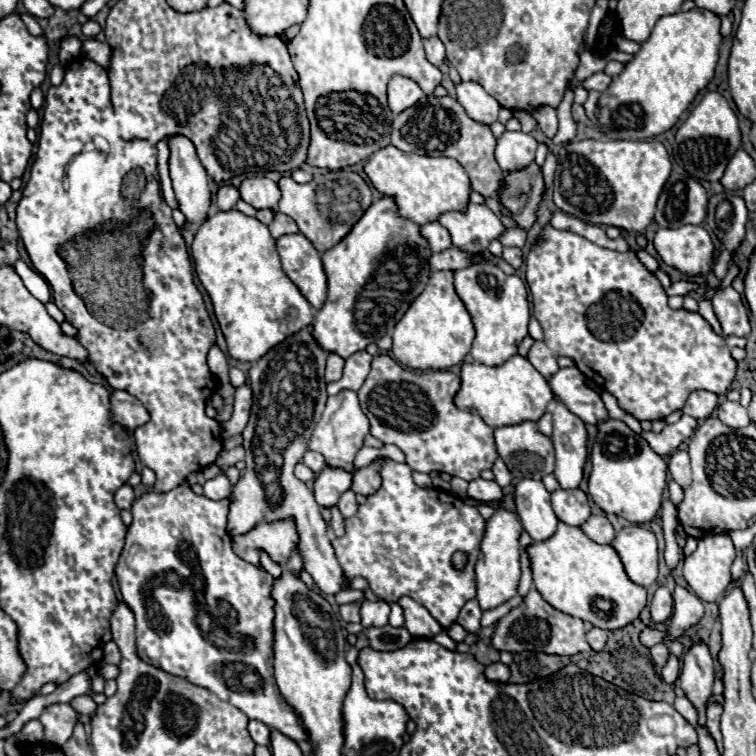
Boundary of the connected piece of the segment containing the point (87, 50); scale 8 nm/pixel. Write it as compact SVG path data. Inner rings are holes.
M90 38L83 42L82 51L85 57L96 61L104 69L108 69L108 61L110 61L112 50L107 43Z

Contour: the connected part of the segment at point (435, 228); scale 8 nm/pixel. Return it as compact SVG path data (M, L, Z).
M438 221L434 223L428 223L428 225L422 225L422 235L428 239L432 251L444 251L452 245L452 239L450 239L450 233L448 229L444 229Z

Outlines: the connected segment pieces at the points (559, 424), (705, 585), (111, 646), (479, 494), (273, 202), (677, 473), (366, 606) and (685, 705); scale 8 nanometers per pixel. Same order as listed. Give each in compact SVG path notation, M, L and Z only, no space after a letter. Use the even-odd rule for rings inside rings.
M562 401L556 403L552 415L552 443L556 449L554 477L562 489L574 489L584 477L588 431L584 421L580 421L580 417L576 417Z
M730 535L702 537L696 551L684 559L684 579L702 601L720 601L732 583L730 567L734 559L736 549Z
M114 641L106 643L106 647L104 647L104 661L112 663L112 665L118 665L120 659L122 659L122 655L120 655L120 649L116 647L116 643Z
M474 479L468 485L468 497L474 501L482 501L482 503L498 503L502 499L502 489L500 485L496 485L496 481Z
M248 177L240 183L240 195L246 203L256 209L276 209L280 201L280 189L272 179L266 177Z
M676 451L670 455L670 461L668 461L668 469L672 473L672 479L682 487L686 489L690 483L692 483L692 471L690 471L690 457L686 451Z
M364 599L360 605L360 617L362 617L362 625L364 629L370 627L382 627L388 623L388 615L390 615L390 605L382 599L378 601L368 601Z
M676 697L674 701L674 709L686 719L693 727L698 724L698 714L694 705L688 701L688 697Z

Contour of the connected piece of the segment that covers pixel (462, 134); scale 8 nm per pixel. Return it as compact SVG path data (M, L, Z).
M446 95L422 99L414 107L398 113L392 129L392 145L400 151L430 157L454 157L466 169L474 191L482 193L484 197L500 199L500 181L504 181L504 173L494 161L496 137L488 125L472 121L454 97Z

